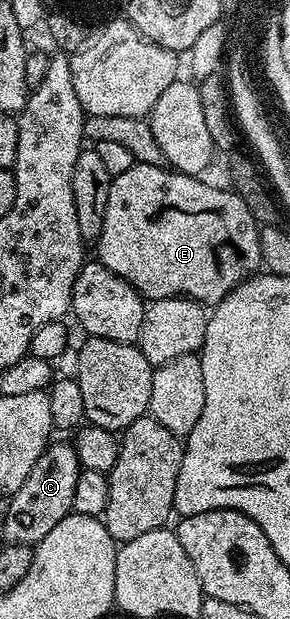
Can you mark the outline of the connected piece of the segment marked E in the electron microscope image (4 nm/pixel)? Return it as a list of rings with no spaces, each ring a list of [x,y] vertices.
[[[138,163],[131,165],[129,171],[112,177],[109,187],[109,203],[105,203],[105,223],[101,223],[101,235],[97,239],[99,264],[105,266],[109,271],[113,271],[113,275],[128,281],[140,295],[151,301],[164,300],[167,297],[189,297],[192,301],[200,302],[207,307],[218,305],[221,299],[225,299],[225,295],[232,293],[260,268],[262,259],[259,246],[260,226],[256,224],[249,207],[238,194],[230,188],[218,189],[215,185],[206,185],[205,182],[199,180],[203,179],[190,173],[176,173],[161,165],[141,165]]]

